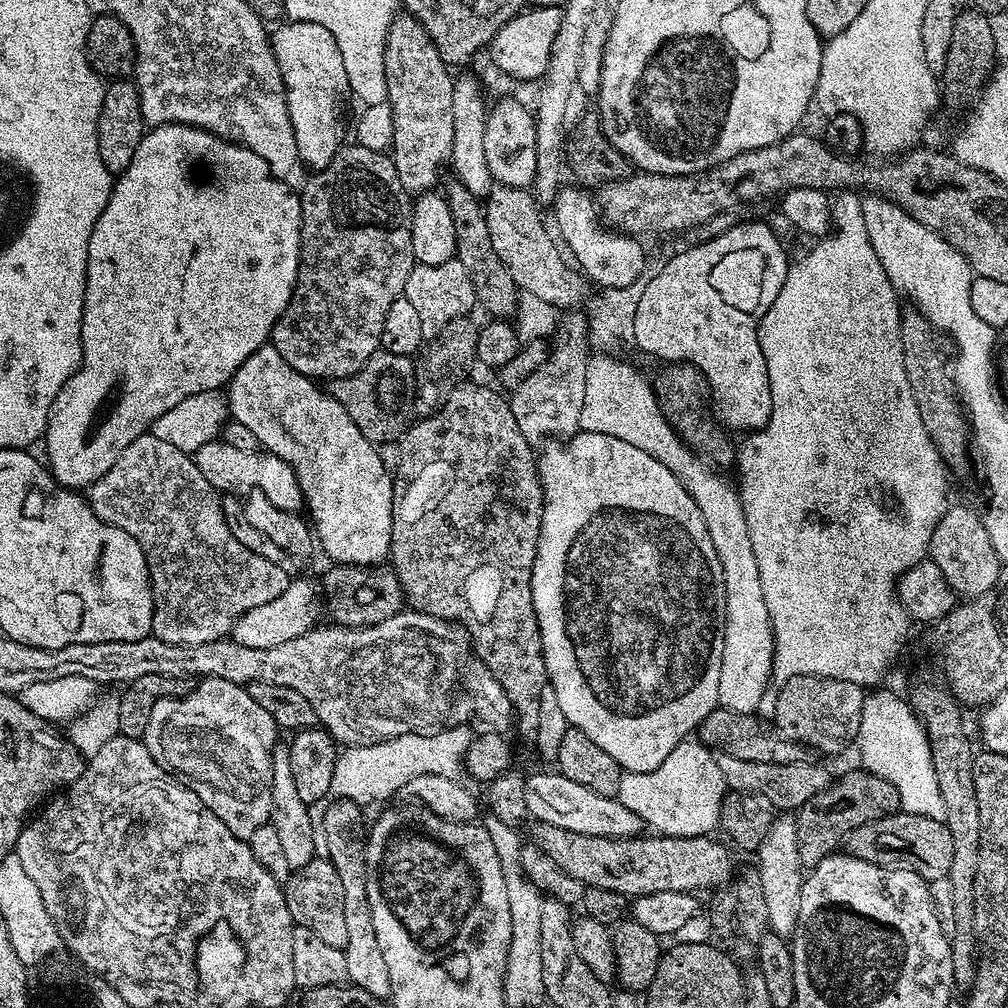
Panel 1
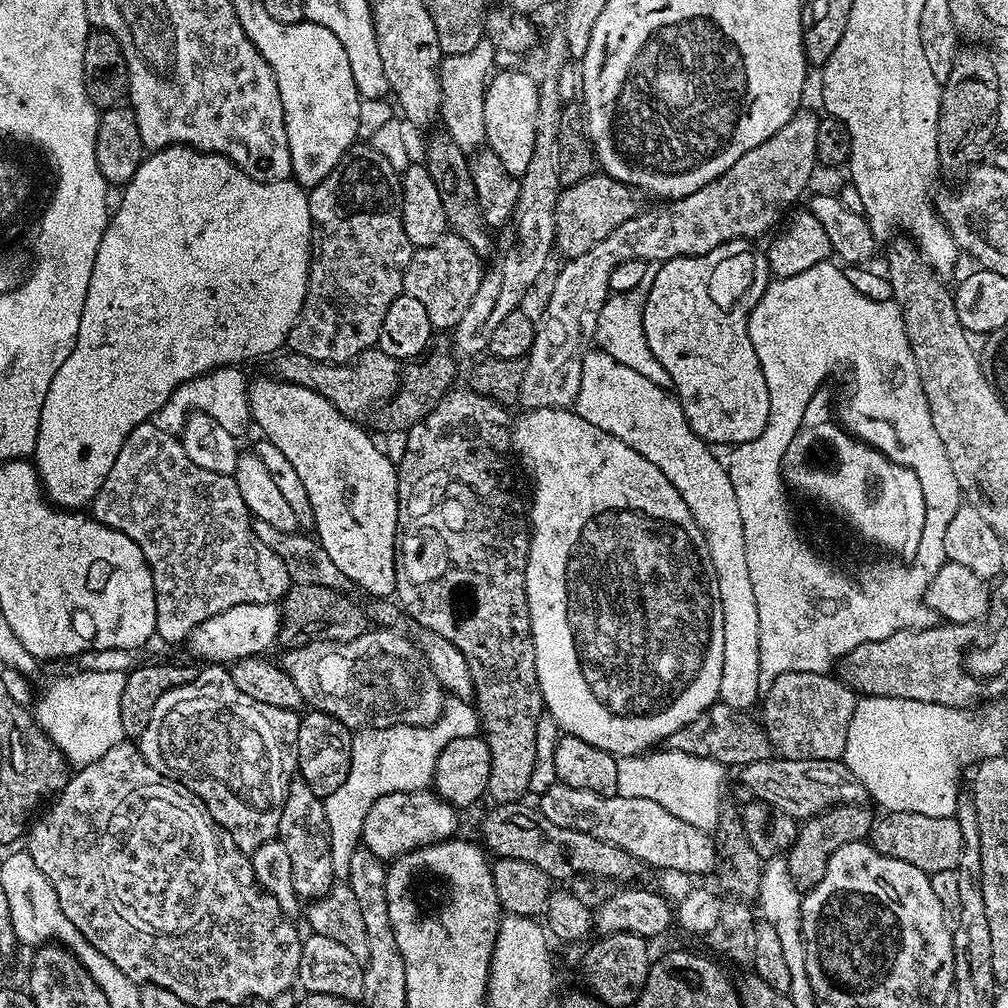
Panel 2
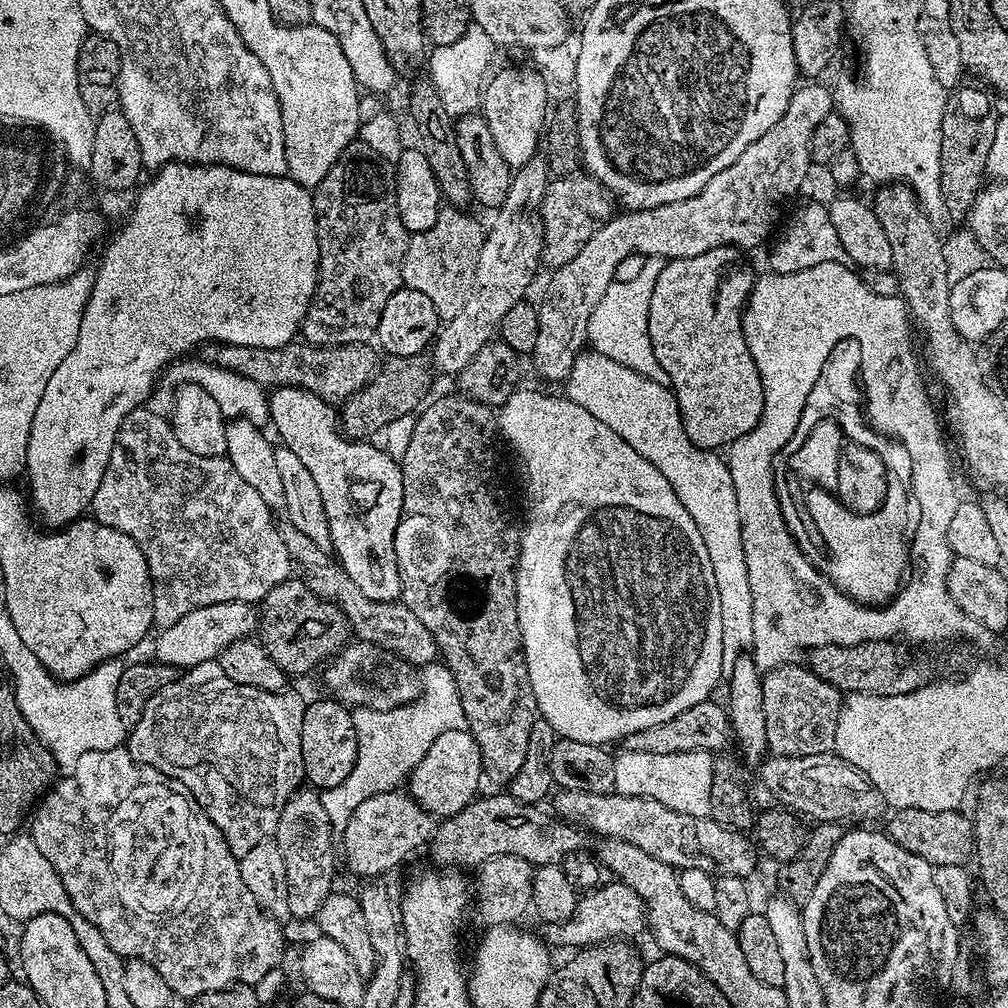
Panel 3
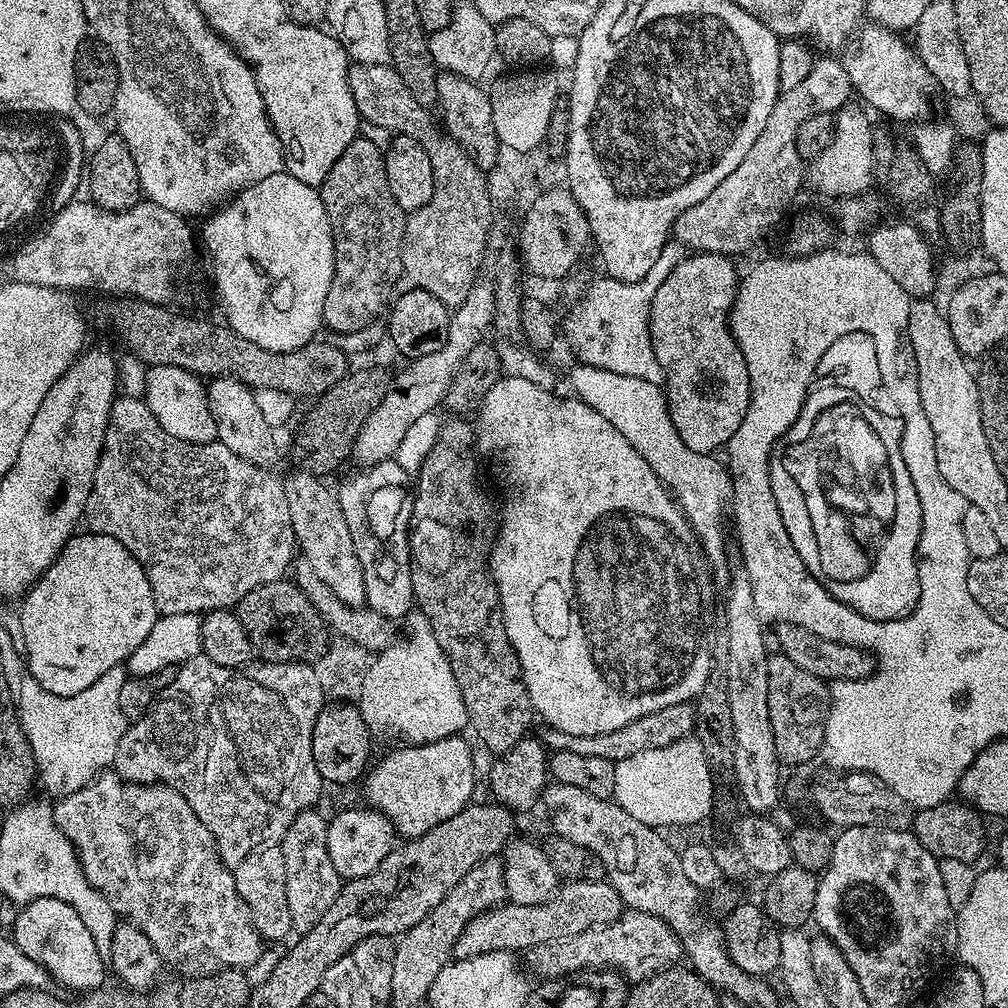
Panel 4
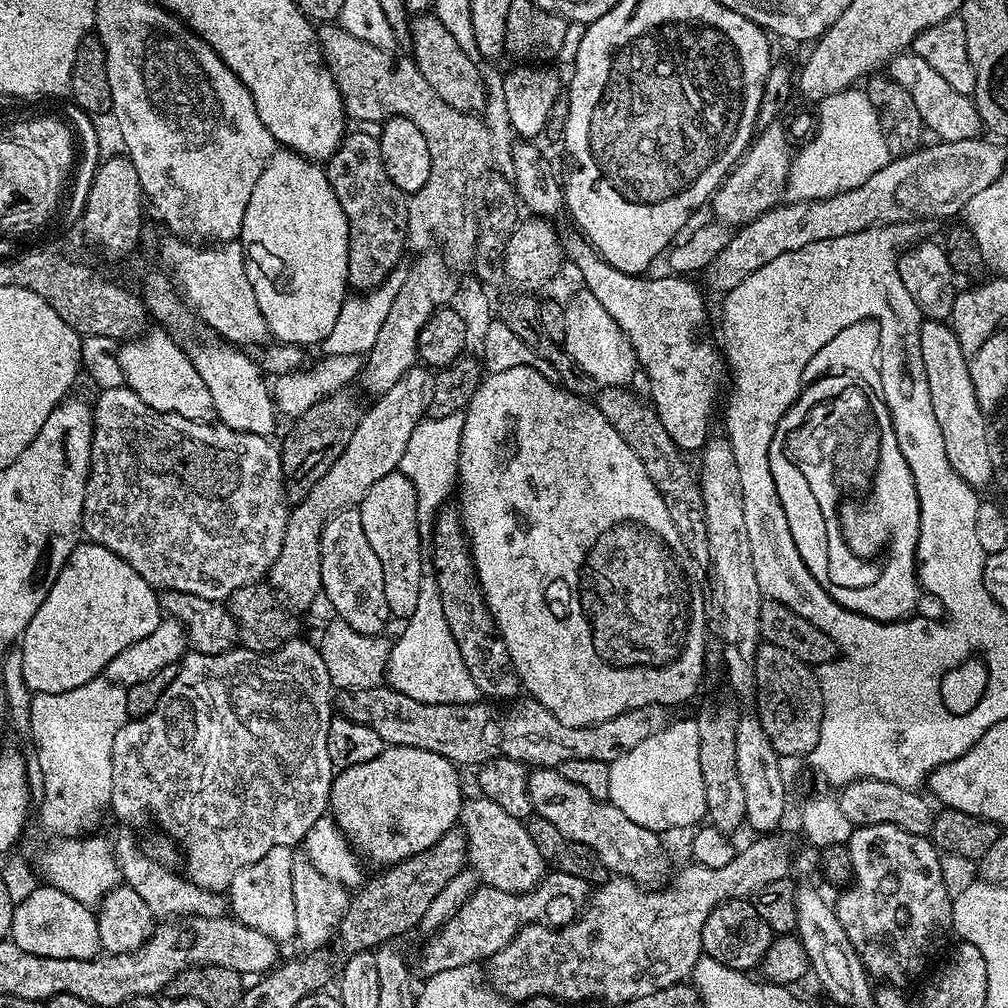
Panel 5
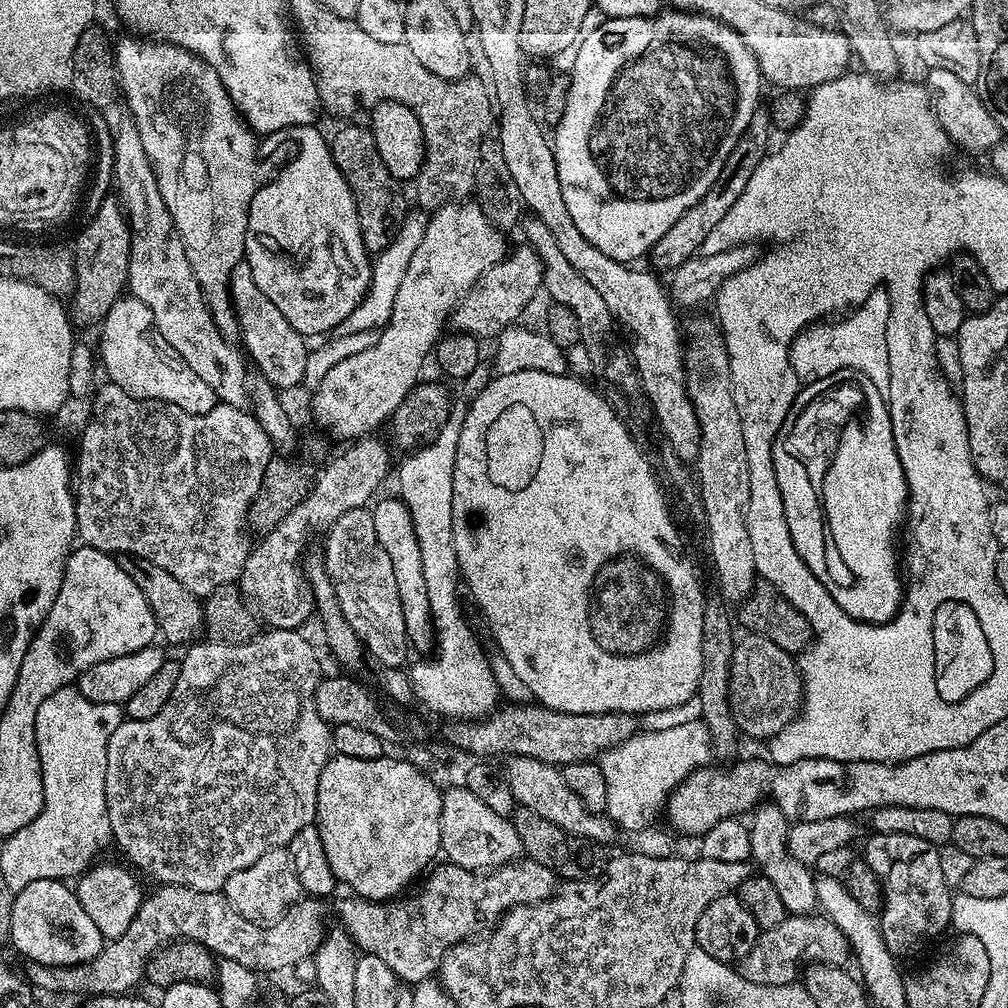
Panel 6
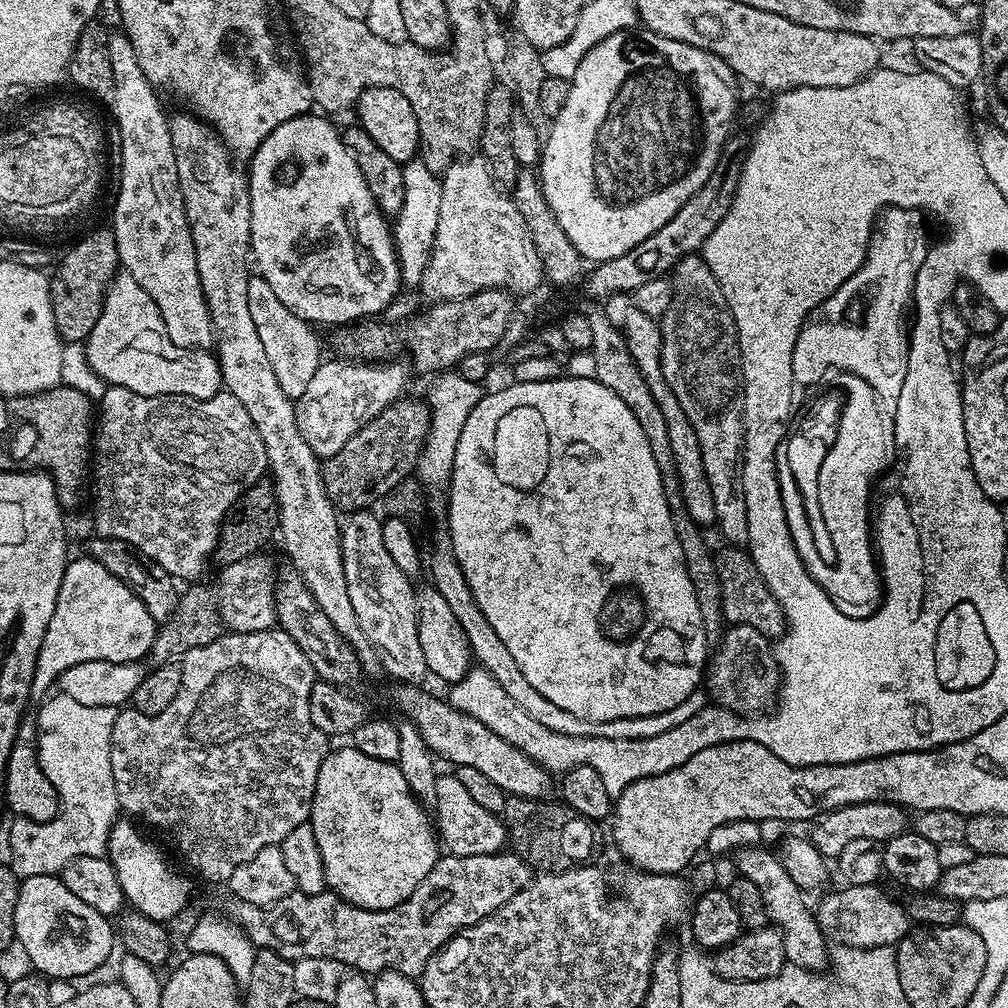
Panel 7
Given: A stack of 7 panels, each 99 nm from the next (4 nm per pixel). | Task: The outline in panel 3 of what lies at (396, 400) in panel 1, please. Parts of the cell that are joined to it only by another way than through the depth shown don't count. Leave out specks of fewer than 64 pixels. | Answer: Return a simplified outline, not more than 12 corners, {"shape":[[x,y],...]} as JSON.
{"shape":[[213,342],[209,364],[340,406],[376,375],[371,343]]}

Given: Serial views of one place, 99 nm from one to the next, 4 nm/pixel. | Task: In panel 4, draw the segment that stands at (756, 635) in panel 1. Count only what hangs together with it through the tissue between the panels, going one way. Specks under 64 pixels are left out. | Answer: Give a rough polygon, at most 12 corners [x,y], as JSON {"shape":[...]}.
{"shape":[[577,363],[573,393],[664,481],[713,581],[732,478],[678,438],[661,385]]}

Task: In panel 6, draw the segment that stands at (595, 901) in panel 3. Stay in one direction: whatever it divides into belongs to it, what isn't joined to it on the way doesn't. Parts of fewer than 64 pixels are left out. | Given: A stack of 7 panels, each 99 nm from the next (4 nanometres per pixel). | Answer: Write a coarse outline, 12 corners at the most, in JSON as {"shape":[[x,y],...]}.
{"shape":[[527,858],[447,862],[401,904],[359,898],[339,923],[408,986],[512,908],[549,900]]}

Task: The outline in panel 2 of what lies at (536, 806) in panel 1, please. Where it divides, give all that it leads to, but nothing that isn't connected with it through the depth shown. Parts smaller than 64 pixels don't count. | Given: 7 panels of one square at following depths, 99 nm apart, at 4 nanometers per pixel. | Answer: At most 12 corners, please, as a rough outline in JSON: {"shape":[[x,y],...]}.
{"shape":[[557,781],[550,822],[610,842],[646,866],[717,867],[713,835],[648,798]]}

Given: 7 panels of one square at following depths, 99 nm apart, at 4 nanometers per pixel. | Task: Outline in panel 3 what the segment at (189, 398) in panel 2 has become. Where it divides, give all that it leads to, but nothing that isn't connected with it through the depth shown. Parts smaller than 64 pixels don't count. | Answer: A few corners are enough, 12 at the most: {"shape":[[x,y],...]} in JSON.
{"shape":[[202,358],[165,367],[149,410],[171,417],[176,389],[193,384],[225,418],[269,423],[261,384]]}

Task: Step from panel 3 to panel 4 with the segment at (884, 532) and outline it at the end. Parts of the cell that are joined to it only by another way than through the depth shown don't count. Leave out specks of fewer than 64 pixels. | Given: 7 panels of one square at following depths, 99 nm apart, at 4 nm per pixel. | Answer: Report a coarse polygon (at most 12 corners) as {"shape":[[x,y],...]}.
{"shape":[[912,482],[874,574],[827,593],[859,616],[896,620],[920,603],[919,512]]}

